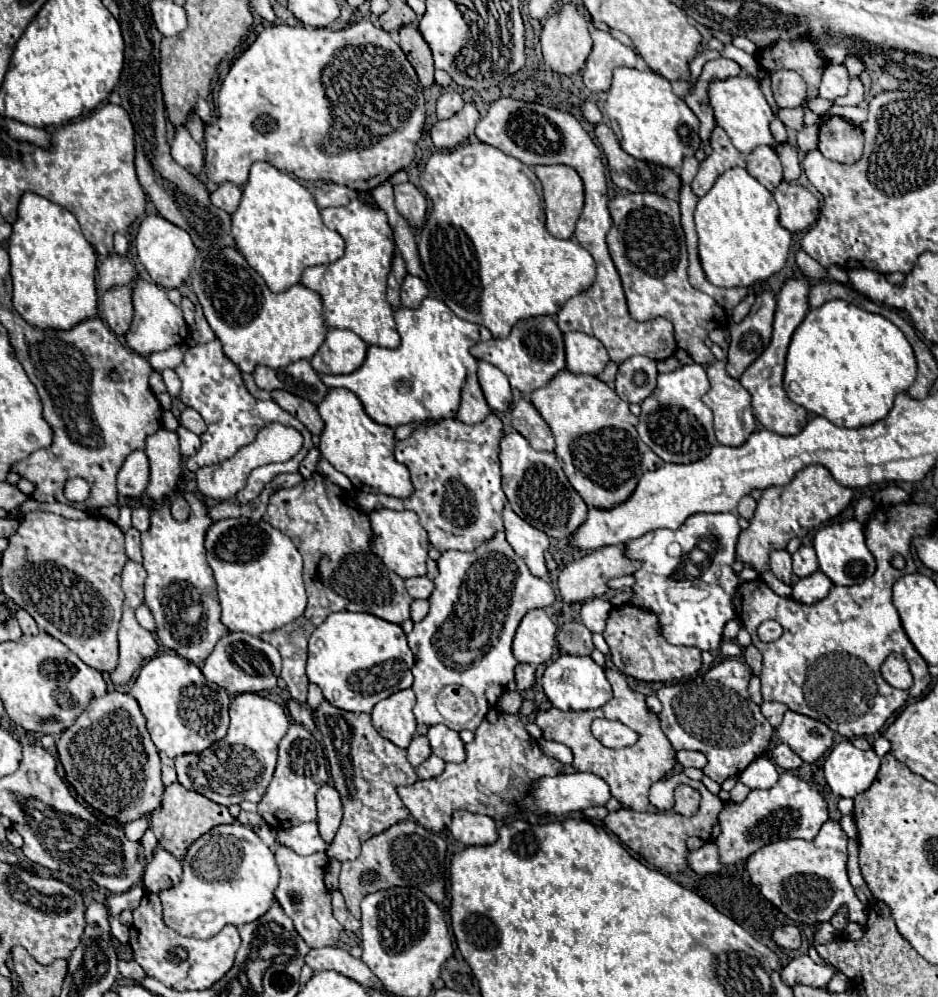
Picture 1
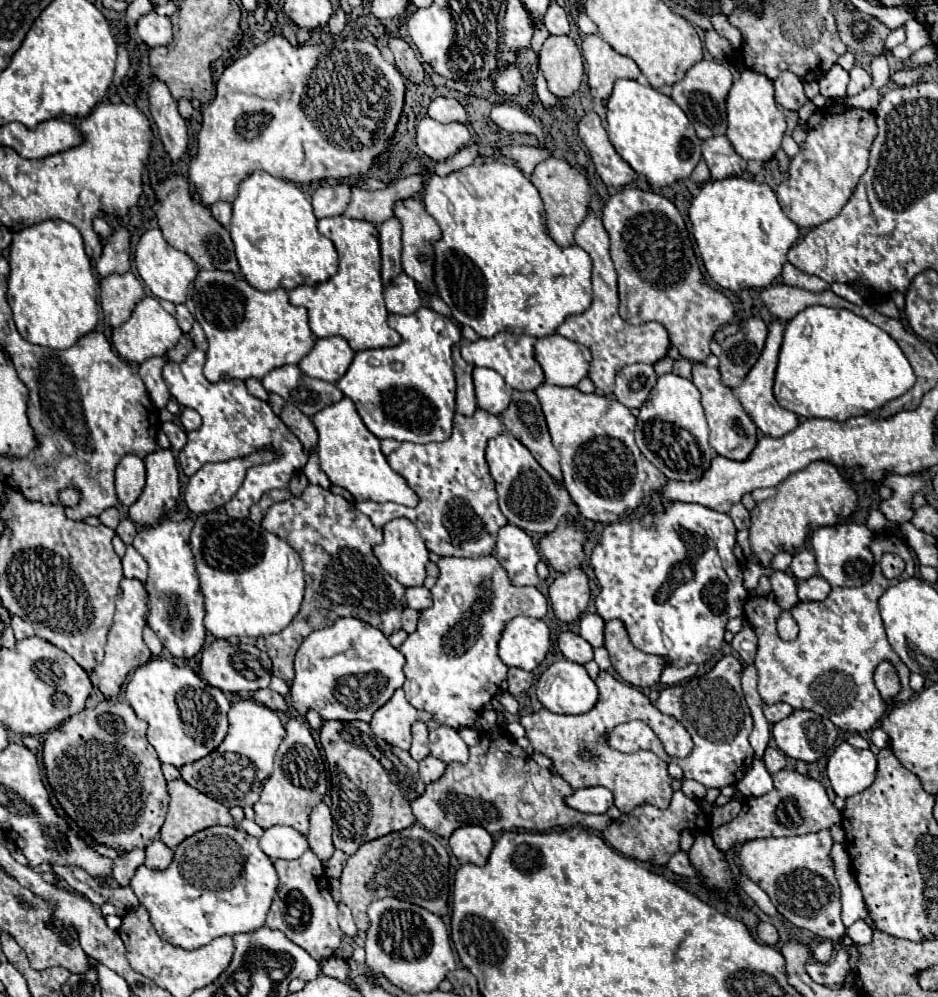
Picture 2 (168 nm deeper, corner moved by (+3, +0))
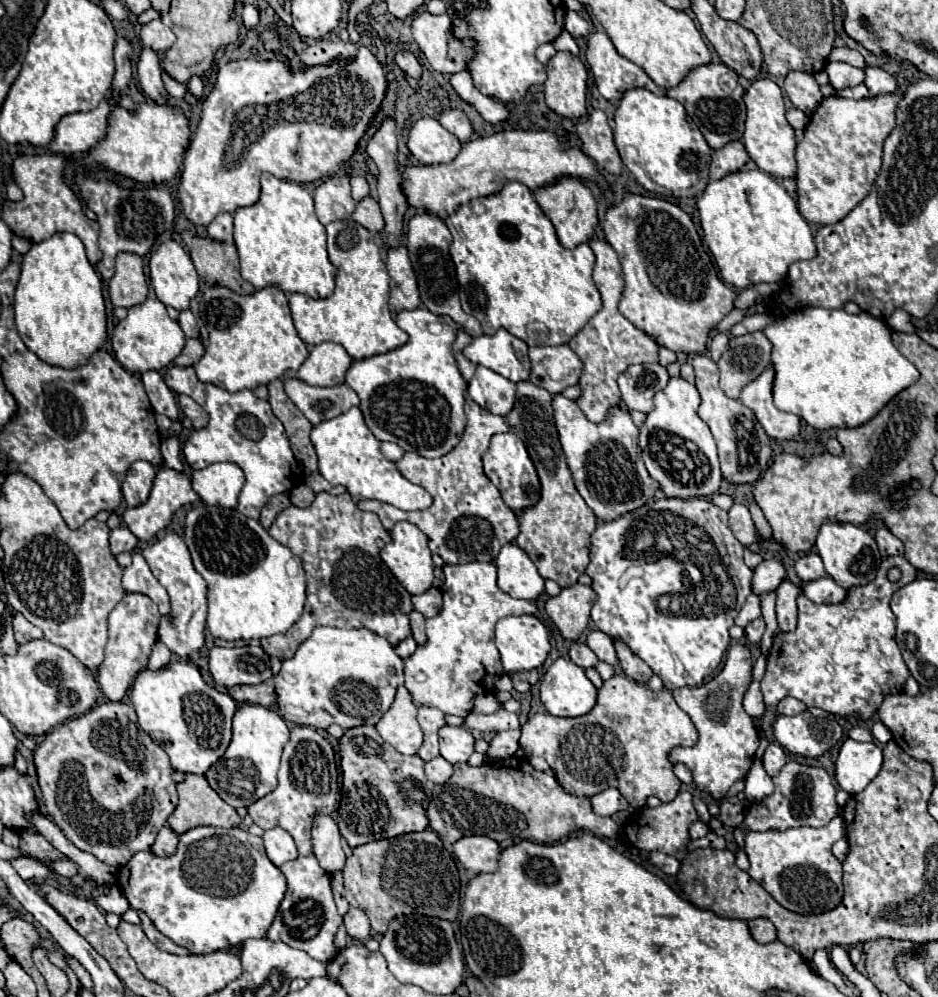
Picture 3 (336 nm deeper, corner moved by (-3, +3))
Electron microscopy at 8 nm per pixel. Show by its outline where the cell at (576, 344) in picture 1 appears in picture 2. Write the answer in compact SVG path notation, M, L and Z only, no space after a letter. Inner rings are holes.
M554 333L538 339L536 361L540 361L544 369L546 383L572 387L588 375L592 353L588 347Z

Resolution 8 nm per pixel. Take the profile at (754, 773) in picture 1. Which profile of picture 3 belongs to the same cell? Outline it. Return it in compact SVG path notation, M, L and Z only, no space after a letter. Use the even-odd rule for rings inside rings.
M754 760L750 772L746 774L746 790L744 796L750 802L760 802L762 798L770 796L774 792L774 782L772 778L766 774L766 770L762 768L760 760Z

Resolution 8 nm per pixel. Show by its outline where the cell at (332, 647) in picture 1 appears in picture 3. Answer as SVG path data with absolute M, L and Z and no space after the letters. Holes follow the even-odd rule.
M318 626L314 628L312 636L304 644L300 644L300 648L292 658L282 660L282 670L272 678L272 682L276 690L278 712L286 722L322 730L326 730L330 724L338 724L344 730L350 730L362 724L374 726L384 716L384 712L394 702L396 688L404 684L404 672L402 660L396 656L394 648L384 638L378 638L378 634L366 628L350 630L350 628Z

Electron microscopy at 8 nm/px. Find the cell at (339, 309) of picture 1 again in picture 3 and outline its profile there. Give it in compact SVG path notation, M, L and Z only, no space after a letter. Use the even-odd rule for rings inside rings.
M346 220L346 222L328 224L326 236L328 236L328 258L338 270L336 272L336 290L326 300L312 300L304 294L292 294L288 298L298 336L308 346L314 346L320 342L342 344L352 360L372 358L376 354L386 354L390 350L396 350L398 346L404 346L408 342L406 332L396 326L396 322L392 320L390 310L388 310L388 292L390 292L388 272L386 272L386 264L382 260L382 254L380 254L378 246L374 244L374 234L370 234L370 230L366 230L364 226L358 226L354 220Z

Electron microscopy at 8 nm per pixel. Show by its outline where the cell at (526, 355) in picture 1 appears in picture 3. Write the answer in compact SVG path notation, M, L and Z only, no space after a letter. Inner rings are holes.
M502 328L494 336L482 334L482 336L474 338L466 346L464 356L472 364L490 368L512 382L528 380L528 376L530 376L528 346Z

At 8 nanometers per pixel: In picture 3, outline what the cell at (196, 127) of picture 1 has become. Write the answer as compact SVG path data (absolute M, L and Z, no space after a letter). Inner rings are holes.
M162 70L162 80L164 80L164 86L166 86L166 90L168 90L168 94L172 96L172 98L182 98L184 94L186 94L186 86L184 84L178 84L174 78L170 78L164 70Z

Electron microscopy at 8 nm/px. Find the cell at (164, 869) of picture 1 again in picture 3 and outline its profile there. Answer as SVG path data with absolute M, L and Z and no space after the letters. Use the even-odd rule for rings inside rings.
M166 824L156 836L156 842L152 844L152 852L158 856L170 856L174 854L176 846L178 846L178 834Z

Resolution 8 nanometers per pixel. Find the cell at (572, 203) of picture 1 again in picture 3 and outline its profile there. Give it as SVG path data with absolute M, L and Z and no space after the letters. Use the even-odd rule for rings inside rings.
M566 176L566 178L560 178L552 186L536 190L532 196L538 202L538 206L542 208L542 212L550 218L552 226L556 228L558 240L564 248L576 248L578 244L584 244L594 236L594 226L598 224L596 200L590 192L590 188L582 180Z

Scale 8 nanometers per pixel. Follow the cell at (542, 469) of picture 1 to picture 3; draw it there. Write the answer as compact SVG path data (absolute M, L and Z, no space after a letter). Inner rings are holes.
M494 434L490 440L490 448L482 458L484 462L484 474L488 476L488 480L500 490L502 500L514 510L522 510L526 506L534 506L534 502L538 502L538 490L540 490L540 482L534 470L534 464L526 452L526 446L522 444L522 440L512 434Z

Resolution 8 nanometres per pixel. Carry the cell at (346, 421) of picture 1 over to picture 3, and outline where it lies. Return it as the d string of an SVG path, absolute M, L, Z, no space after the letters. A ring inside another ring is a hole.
M350 408L346 414L314 426L310 432L310 442L318 456L318 472L332 486L344 486L356 502L378 500L406 512L426 510L432 504L432 496L422 486L406 480L398 472L396 464L384 458L384 454L380 452L380 440L376 440L374 434L368 430L358 408Z

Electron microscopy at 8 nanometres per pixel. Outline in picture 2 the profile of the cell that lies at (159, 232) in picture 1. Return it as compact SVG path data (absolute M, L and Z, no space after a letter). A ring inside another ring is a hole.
M148 229L138 245L136 245L136 255L134 255L134 263L136 269L140 273L140 277L144 279L144 283L152 289L152 293L158 299L166 299L172 303L184 303L186 301L186 291L188 285L194 281L196 273L198 273L198 265L190 259L188 253L174 249L162 235L160 229Z

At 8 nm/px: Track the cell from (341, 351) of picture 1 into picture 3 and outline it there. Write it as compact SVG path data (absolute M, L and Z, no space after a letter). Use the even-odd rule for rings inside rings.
M322 342L308 352L304 364L296 370L296 378L310 386L336 386L344 384L346 370L352 358L346 350L334 342Z

